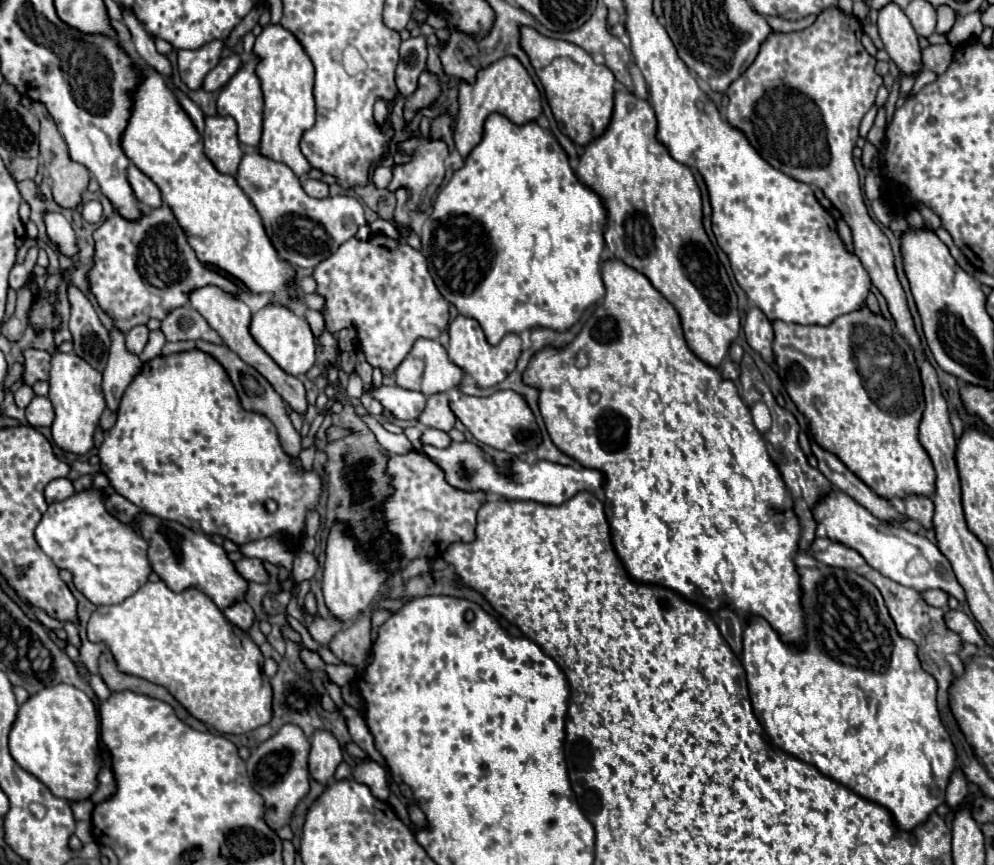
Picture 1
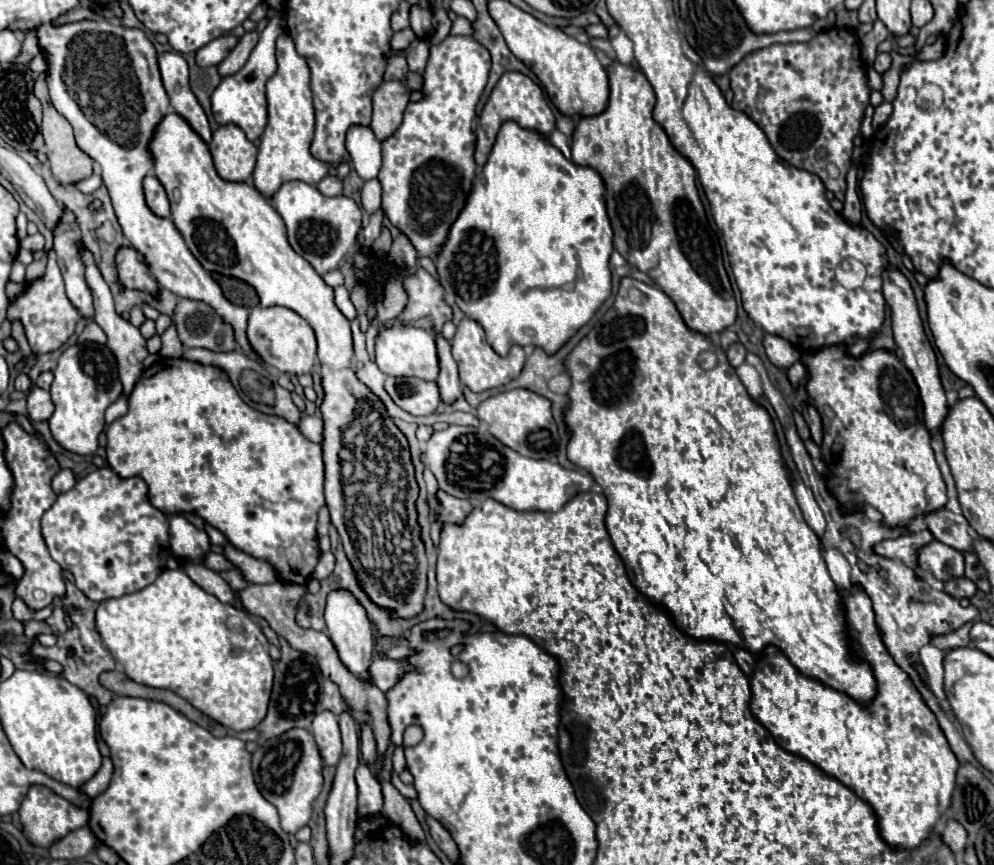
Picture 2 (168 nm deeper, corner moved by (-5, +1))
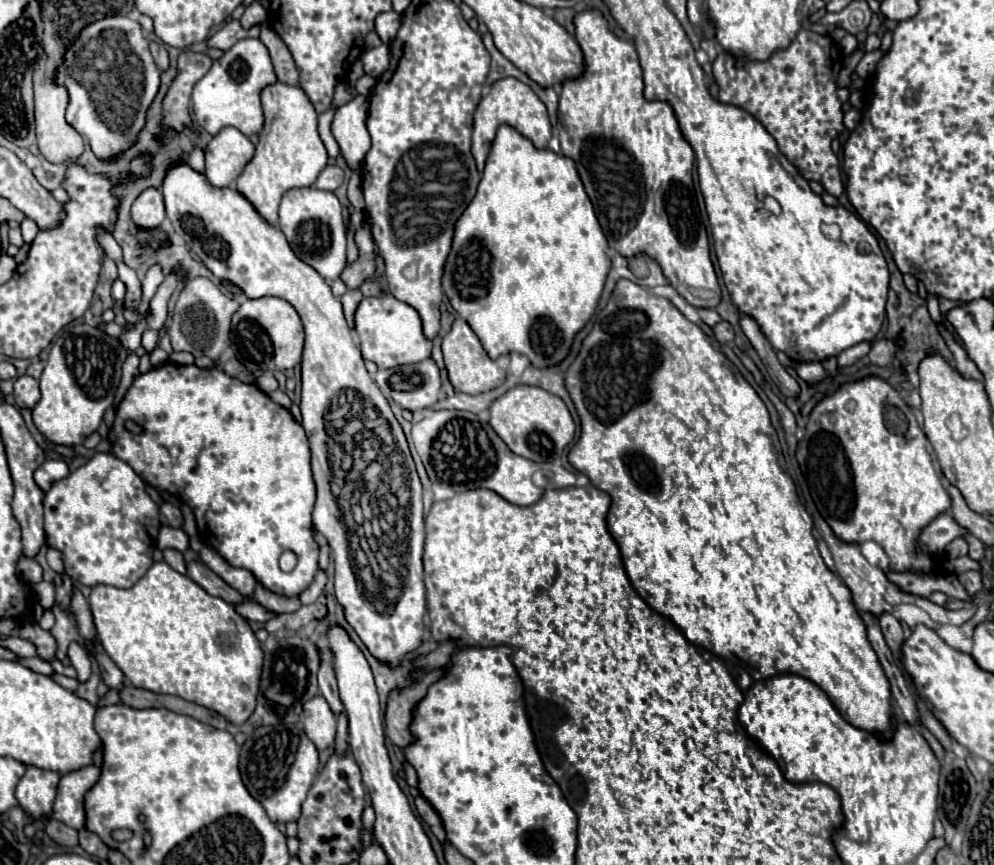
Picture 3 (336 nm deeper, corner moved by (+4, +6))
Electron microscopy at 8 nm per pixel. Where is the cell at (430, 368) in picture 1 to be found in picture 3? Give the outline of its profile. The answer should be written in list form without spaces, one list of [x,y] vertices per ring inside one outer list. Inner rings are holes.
[[[392,295],[366,297],[356,309],[356,335],[360,339],[362,357],[374,361],[380,369],[420,363],[430,357],[432,343],[422,333],[422,321],[416,309],[398,301]]]

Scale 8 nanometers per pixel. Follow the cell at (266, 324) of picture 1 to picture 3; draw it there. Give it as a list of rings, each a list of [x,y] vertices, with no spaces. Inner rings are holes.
[[[278,297],[246,299],[232,317],[230,345],[236,359],[252,371],[286,371],[302,361],[304,329],[296,309]]]

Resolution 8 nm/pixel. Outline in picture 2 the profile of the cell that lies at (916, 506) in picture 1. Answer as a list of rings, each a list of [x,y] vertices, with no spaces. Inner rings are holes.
[[[941,508],[925,516],[925,524],[939,542],[949,544],[961,552],[975,552],[973,538],[969,532],[969,522],[963,514],[953,514]]]

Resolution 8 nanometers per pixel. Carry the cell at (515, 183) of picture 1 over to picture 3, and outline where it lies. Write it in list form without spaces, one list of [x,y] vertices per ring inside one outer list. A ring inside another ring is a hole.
[[[500,125],[498,131],[496,131],[496,139],[492,143],[492,149],[488,153],[488,159],[486,159],[482,179],[478,183],[478,191],[476,191],[472,203],[464,209],[464,215],[460,215],[460,219],[456,221],[452,249],[450,249],[448,259],[444,263],[442,289],[444,289],[450,305],[472,327],[472,331],[476,333],[482,347],[486,349],[486,353],[492,359],[498,359],[504,353],[522,353],[532,361],[534,367],[542,369],[542,367],[550,367],[550,365],[560,363],[568,355],[574,335],[586,325],[586,321],[596,311],[600,293],[604,289],[606,275],[610,271],[610,261],[606,257],[606,251],[608,251],[606,237],[604,237],[602,227],[600,227],[600,223],[598,223],[598,219],[594,215],[594,207],[592,207],[592,203],[590,203],[590,199],[588,199],[588,195],[584,191],[584,185],[582,185],[580,175],[576,171],[576,163],[572,163],[572,159],[568,159],[564,155],[556,155],[550,149],[536,149],[532,145],[532,141],[526,139],[524,135],[520,135],[514,127]]]

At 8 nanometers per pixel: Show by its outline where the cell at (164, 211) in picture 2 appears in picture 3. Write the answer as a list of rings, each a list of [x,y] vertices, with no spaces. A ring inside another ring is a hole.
[[[154,187],[144,189],[136,201],[132,203],[132,221],[138,227],[146,227],[146,229],[156,229],[162,225],[164,221],[164,201],[162,201],[162,193]]]

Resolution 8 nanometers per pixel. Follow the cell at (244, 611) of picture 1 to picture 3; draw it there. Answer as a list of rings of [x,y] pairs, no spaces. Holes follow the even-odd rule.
[[[164,549],[162,555],[164,555],[164,561],[166,561],[172,569],[176,569],[176,571],[182,573],[182,575],[186,573],[186,571],[184,571],[184,563],[186,563],[186,561],[184,561],[184,555],[182,555],[180,551],[176,551],[176,549]]]

